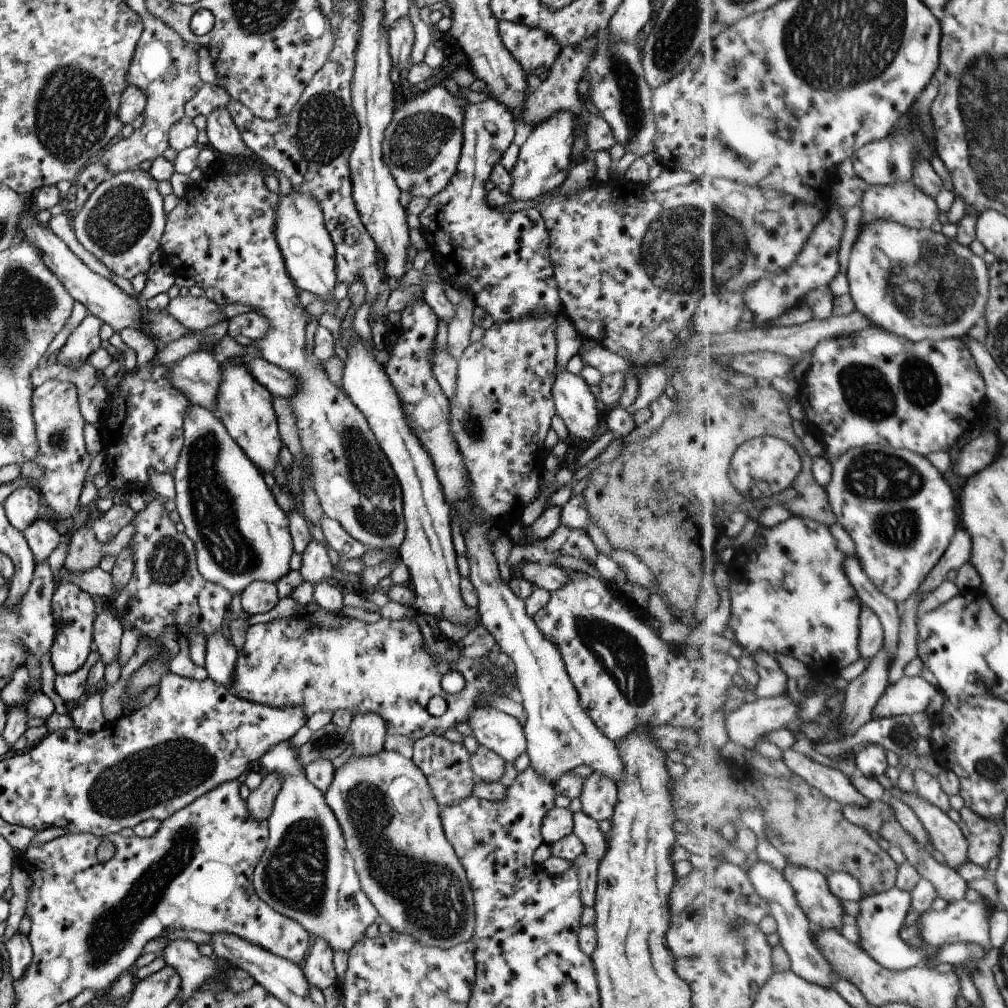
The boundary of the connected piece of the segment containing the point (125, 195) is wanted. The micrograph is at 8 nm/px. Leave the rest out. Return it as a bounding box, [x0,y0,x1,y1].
[71,168,165,280]

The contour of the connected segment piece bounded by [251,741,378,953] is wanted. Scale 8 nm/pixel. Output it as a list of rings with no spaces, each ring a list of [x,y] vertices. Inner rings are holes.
[[[285,741],[273,746],[257,760],[257,767],[262,772],[275,774],[281,786],[267,816],[268,839],[263,854],[259,856],[259,862],[253,868],[251,884],[259,900],[263,900],[277,914],[295,920],[307,932],[307,936],[314,936],[314,940],[323,938],[332,953],[348,953],[359,940],[365,938],[365,928],[373,923],[378,914],[359,886],[354,873],[353,858],[347,852],[337,819],[325,804],[323,793],[305,780],[301,760],[296,762],[296,755],[297,751]]]

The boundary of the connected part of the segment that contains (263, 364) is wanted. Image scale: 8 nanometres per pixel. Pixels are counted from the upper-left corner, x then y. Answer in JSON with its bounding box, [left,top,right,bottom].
[244,357,297,398]

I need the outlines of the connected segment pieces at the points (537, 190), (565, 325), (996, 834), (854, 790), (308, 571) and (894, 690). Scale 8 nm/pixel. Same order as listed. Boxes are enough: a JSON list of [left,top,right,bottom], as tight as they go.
[[506,112,575,200],[555,313,581,370],[958,806,1005,869],[784,748,871,806],[298,539,333,584],[873,675,939,718]]

